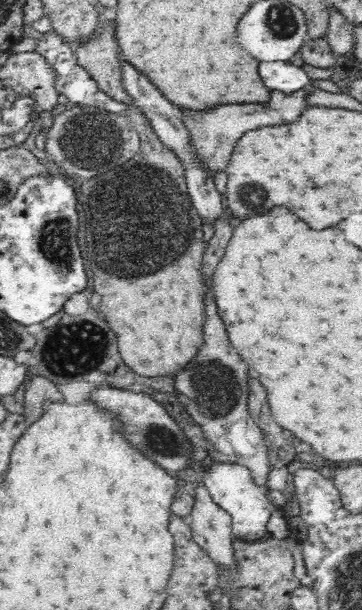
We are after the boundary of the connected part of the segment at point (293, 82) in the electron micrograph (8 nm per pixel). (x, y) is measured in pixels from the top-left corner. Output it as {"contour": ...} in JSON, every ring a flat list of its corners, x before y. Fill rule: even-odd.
{"contour":[[289,61,259,62,260,75,268,89,290,93,309,85,310,80,302,67]]}

